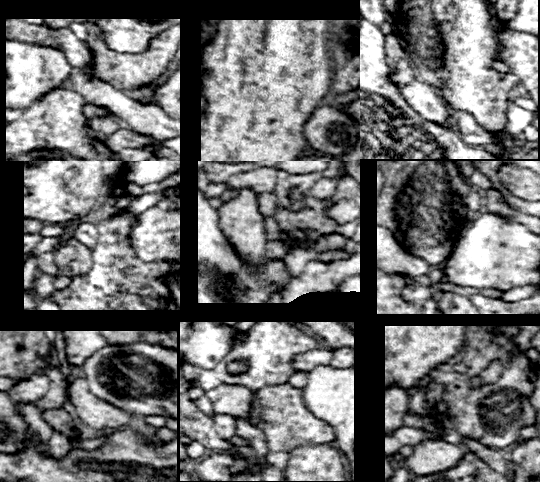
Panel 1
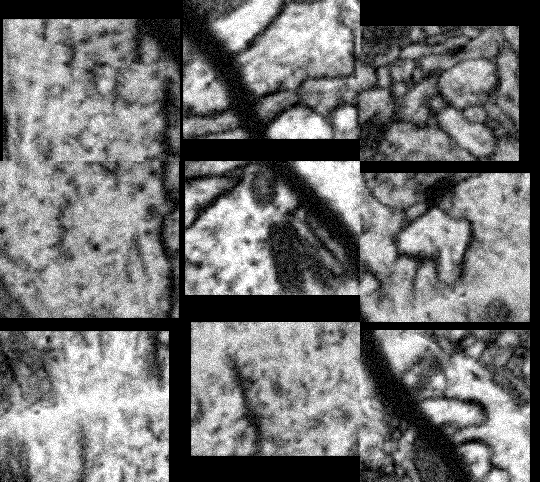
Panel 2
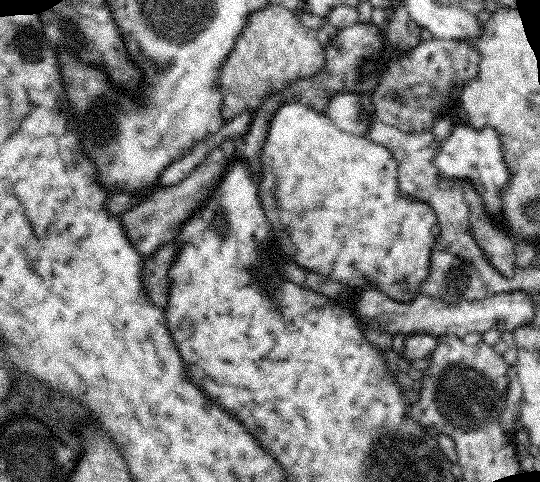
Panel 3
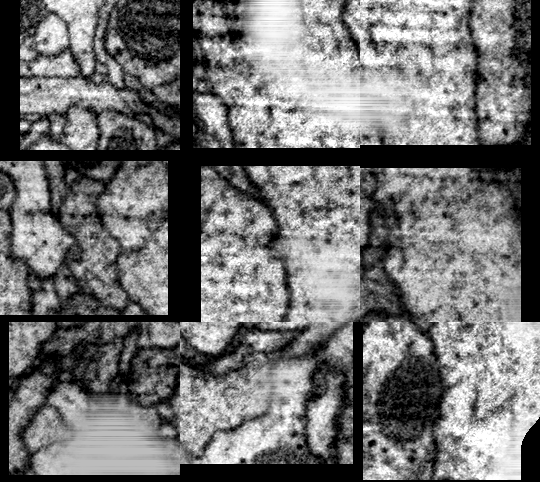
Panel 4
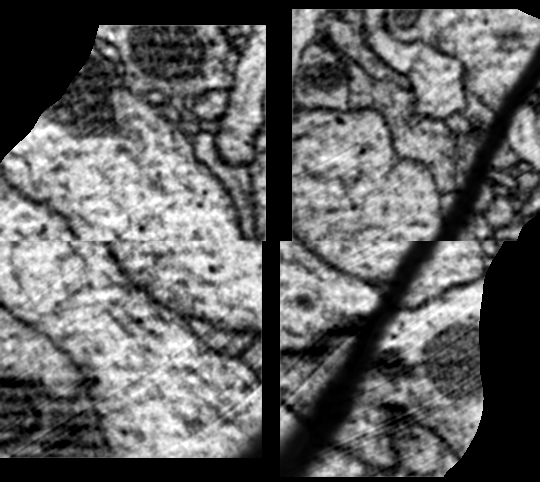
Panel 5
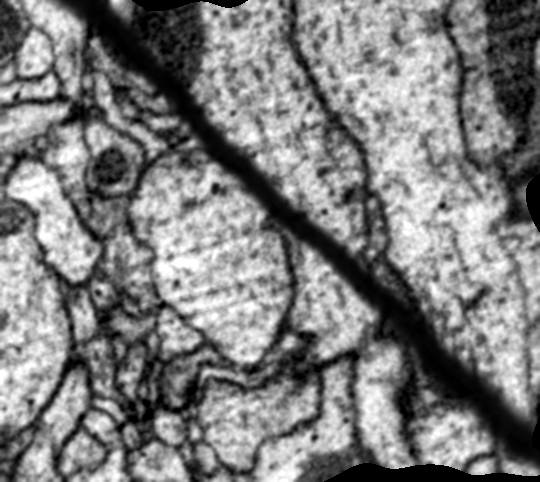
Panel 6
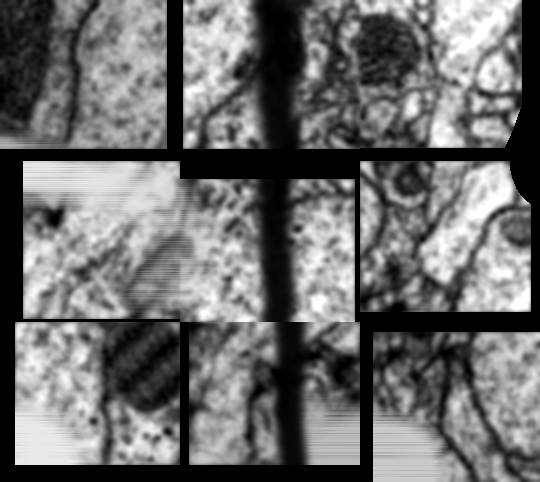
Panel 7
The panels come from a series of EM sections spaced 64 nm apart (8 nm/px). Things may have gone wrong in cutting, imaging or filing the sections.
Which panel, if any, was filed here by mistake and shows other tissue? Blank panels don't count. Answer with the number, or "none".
1

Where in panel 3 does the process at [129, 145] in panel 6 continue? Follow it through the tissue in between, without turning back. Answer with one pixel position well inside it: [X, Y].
[448, 275]

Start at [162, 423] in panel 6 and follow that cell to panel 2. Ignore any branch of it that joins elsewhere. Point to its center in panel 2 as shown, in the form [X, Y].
[362, 76]

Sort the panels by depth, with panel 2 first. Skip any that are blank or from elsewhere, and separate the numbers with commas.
2, 3, 5, 4, 6, 7

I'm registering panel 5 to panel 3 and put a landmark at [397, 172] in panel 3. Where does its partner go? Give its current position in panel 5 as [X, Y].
[413, 159]

